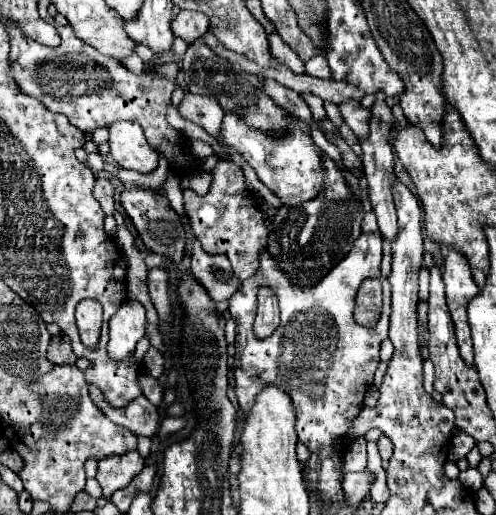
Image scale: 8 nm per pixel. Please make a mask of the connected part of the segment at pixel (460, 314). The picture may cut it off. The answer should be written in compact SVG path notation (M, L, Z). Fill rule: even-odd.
M450 249L446 261L444 261L444 285L446 285L446 301L450 315L454 319L456 327L456 339L458 339L458 349L466 365L474 365L474 355L472 355L472 337L470 337L470 325L466 317L466 307L474 295L478 295L478 285L472 279L470 265L466 259L456 251Z

